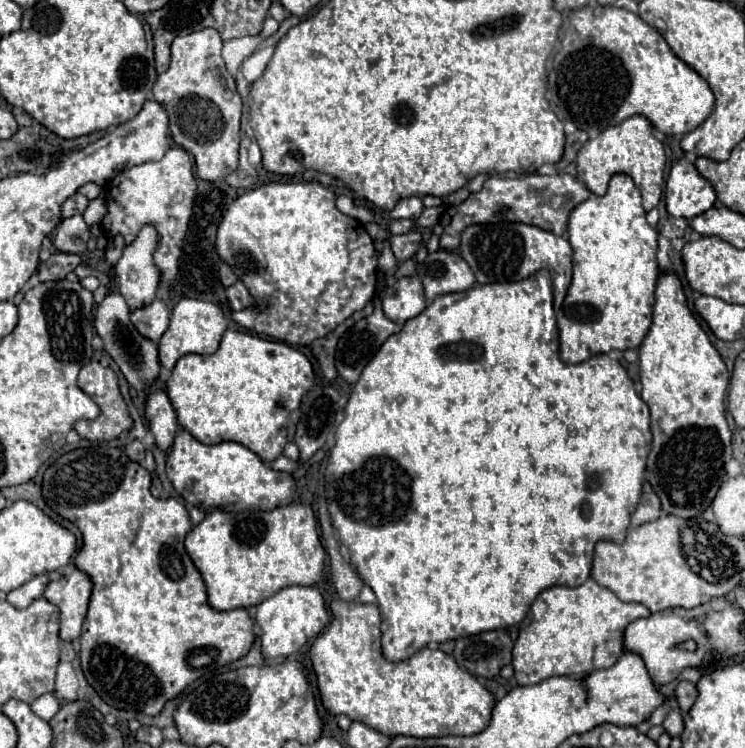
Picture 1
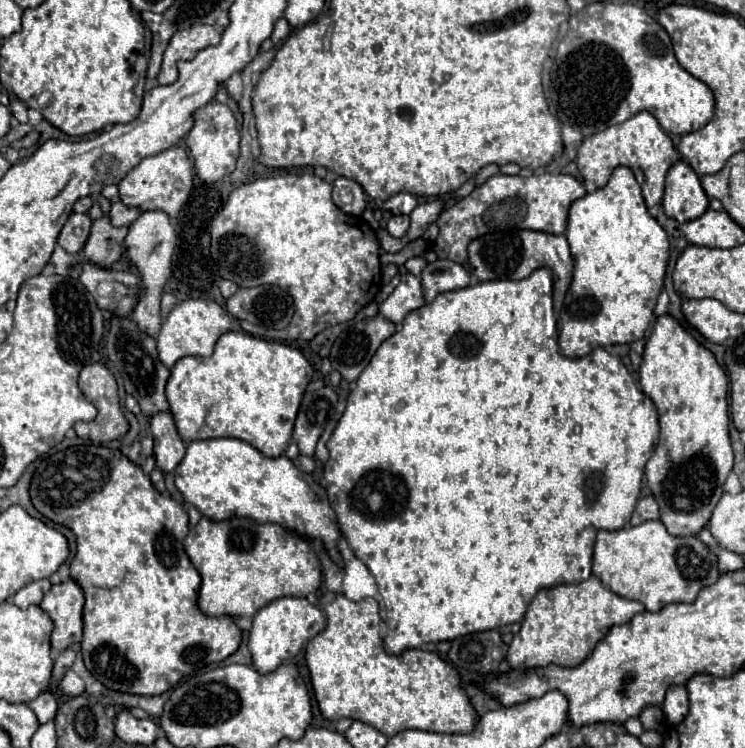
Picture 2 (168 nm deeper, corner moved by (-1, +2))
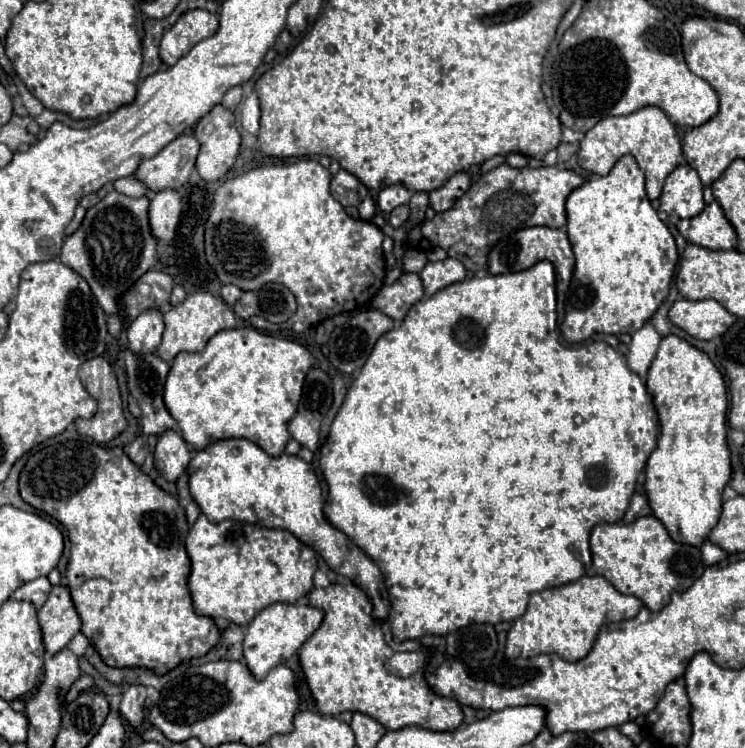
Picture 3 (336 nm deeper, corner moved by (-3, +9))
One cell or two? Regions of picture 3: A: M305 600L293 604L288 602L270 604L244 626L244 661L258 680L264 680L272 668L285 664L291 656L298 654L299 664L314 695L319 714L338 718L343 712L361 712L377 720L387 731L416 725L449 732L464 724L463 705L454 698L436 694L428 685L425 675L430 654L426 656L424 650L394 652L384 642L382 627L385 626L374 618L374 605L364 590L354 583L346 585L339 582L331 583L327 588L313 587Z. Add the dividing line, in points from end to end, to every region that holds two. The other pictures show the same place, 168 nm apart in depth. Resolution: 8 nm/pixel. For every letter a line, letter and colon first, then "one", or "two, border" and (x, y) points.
A: two, border (305, 601), (319, 607), (323, 617), (298, 653)

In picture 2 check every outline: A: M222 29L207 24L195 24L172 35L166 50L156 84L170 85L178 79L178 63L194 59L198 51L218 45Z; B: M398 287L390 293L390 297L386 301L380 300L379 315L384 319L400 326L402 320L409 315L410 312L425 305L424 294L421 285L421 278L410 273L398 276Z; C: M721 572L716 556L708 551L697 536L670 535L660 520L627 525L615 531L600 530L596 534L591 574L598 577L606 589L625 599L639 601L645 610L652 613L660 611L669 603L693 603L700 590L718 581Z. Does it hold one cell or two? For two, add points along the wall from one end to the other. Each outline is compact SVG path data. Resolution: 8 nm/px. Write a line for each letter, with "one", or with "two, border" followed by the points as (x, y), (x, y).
A: one
B: one
C: one

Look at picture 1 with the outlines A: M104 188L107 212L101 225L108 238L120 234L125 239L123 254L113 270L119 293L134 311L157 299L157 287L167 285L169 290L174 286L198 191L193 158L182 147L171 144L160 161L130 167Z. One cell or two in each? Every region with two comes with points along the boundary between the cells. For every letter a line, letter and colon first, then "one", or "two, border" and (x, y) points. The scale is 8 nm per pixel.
A: two, border (125, 246), (145, 224), (155, 229), (157, 240), (152, 262), (159, 270), (161, 286)

